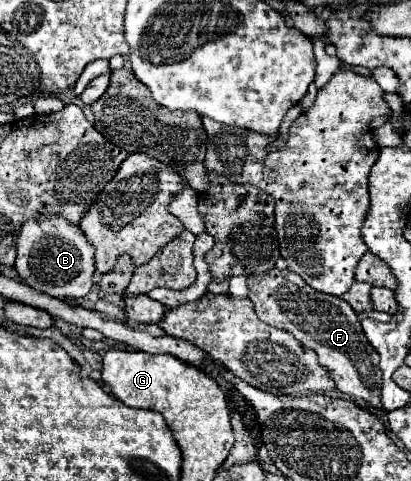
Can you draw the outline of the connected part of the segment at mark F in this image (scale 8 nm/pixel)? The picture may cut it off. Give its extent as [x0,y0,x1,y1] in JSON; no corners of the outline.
[248,269,382,409]

